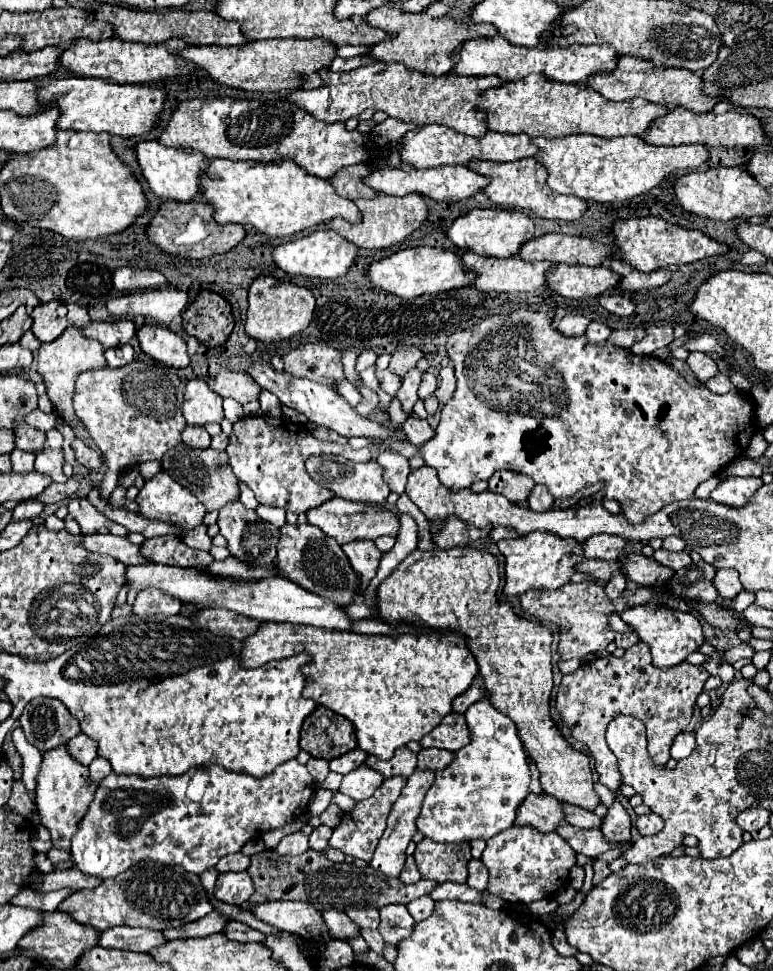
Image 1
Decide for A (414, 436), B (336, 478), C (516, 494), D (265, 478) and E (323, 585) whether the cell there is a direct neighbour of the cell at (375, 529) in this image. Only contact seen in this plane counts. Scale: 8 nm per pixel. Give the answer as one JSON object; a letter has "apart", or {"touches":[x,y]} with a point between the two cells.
{"A":"apart","B":{"touches":[359,501]},"C":"apart","D":{"touches":[319,504]},"E":{"touches":[325,533]}}

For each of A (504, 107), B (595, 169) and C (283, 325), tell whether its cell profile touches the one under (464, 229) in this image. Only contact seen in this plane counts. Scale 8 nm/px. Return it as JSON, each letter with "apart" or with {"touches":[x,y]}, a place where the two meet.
{"A":"apart","B":"apart","C":"apart"}

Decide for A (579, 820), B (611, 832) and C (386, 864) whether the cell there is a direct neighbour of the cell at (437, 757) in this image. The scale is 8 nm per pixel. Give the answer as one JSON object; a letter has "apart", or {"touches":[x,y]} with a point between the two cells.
{"A":"apart","B":"apart","C":{"touches":[426,768]}}

